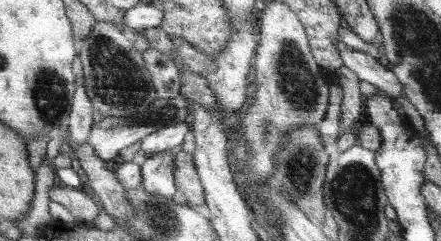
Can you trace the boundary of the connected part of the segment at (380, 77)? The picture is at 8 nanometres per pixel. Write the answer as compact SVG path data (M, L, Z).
M340 40L337 43L337 48L341 50L344 65L355 71L363 81L389 93L393 98L403 96L403 82L388 65L381 65L379 58L375 59L363 51L355 51Z

